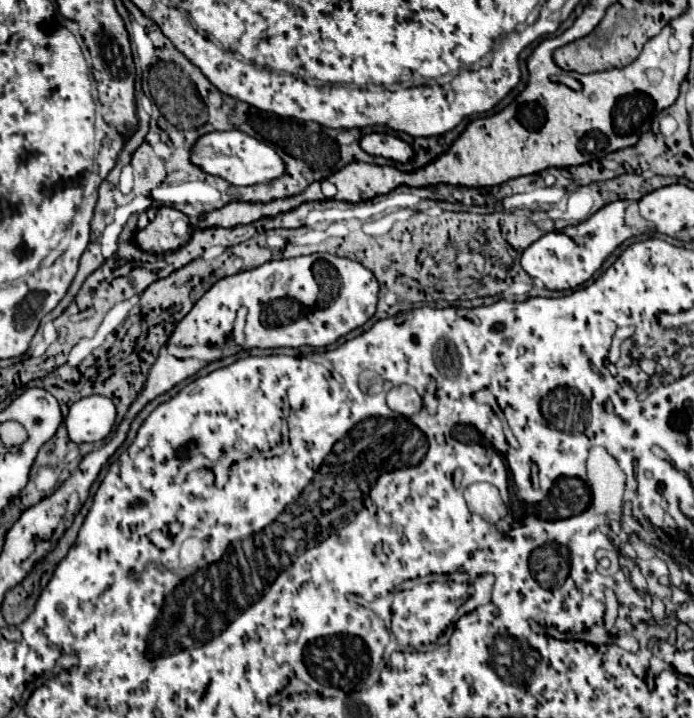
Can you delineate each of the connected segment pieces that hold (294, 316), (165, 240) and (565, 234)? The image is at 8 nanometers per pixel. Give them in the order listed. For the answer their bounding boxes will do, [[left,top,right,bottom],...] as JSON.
[[169,253,379,349],[135,207,187,253],[521,201,641,291]]

